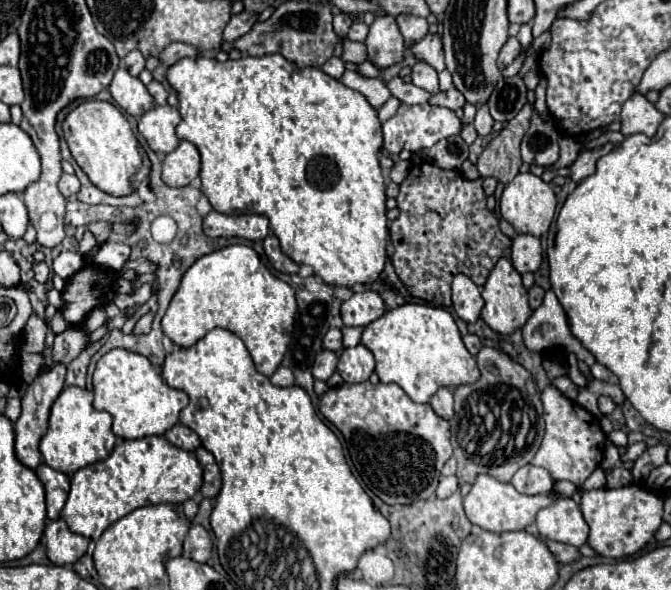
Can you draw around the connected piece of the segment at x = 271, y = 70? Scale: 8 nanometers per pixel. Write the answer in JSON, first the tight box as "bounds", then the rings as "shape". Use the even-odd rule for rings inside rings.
{"bounds":[167,55,387,287],"shape":[[[263,55],[263,57],[241,57],[237,61],[225,61],[219,63],[211,57],[197,57],[197,59],[181,59],[179,63],[169,67],[167,79],[171,87],[177,91],[179,97],[179,113],[181,123],[177,125],[177,137],[191,141],[199,153],[201,153],[201,191],[209,199],[211,207],[225,215],[265,215],[269,219],[269,229],[277,235],[281,241],[283,253],[295,261],[297,265],[309,265],[313,267],[313,273],[319,275],[327,285],[331,287],[353,287],[355,283],[371,285],[381,275],[385,261],[387,261],[387,207],[385,207],[385,181],[379,167],[379,151],[383,145],[383,133],[381,123],[377,119],[377,111],[367,103],[367,99],[345,87],[341,81],[331,79],[327,73],[323,73],[317,67],[297,67],[295,63],[283,59],[283,55]]]}

